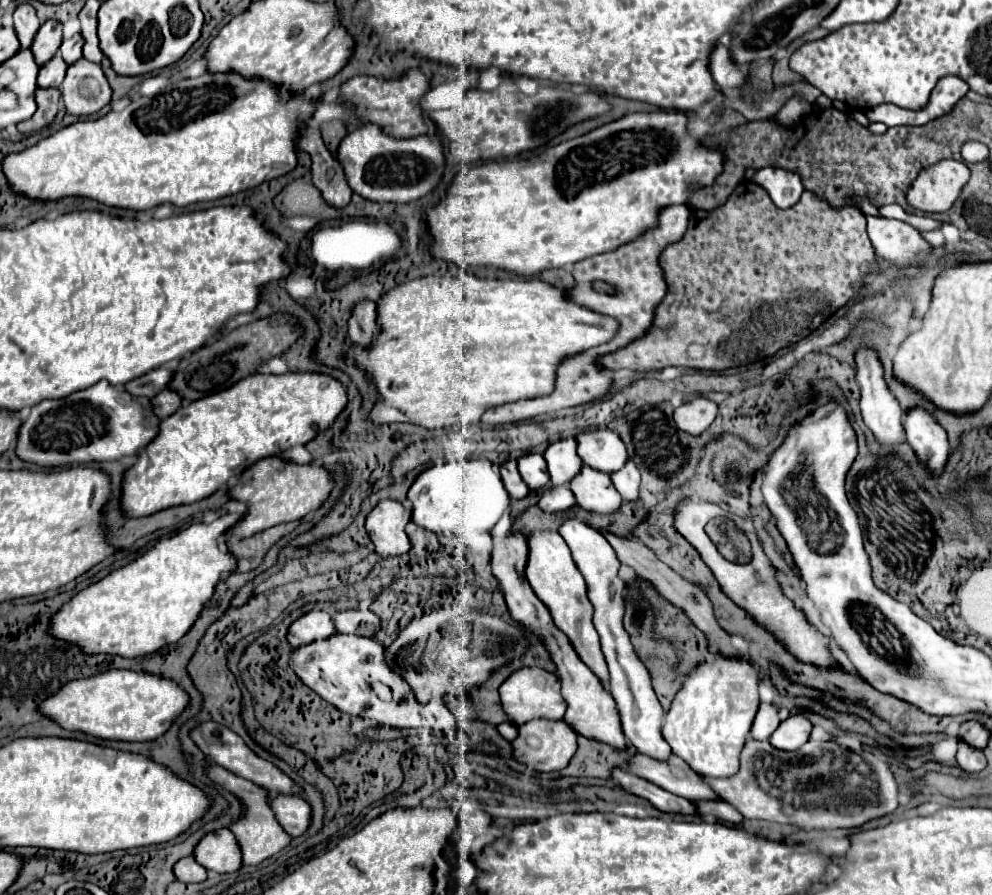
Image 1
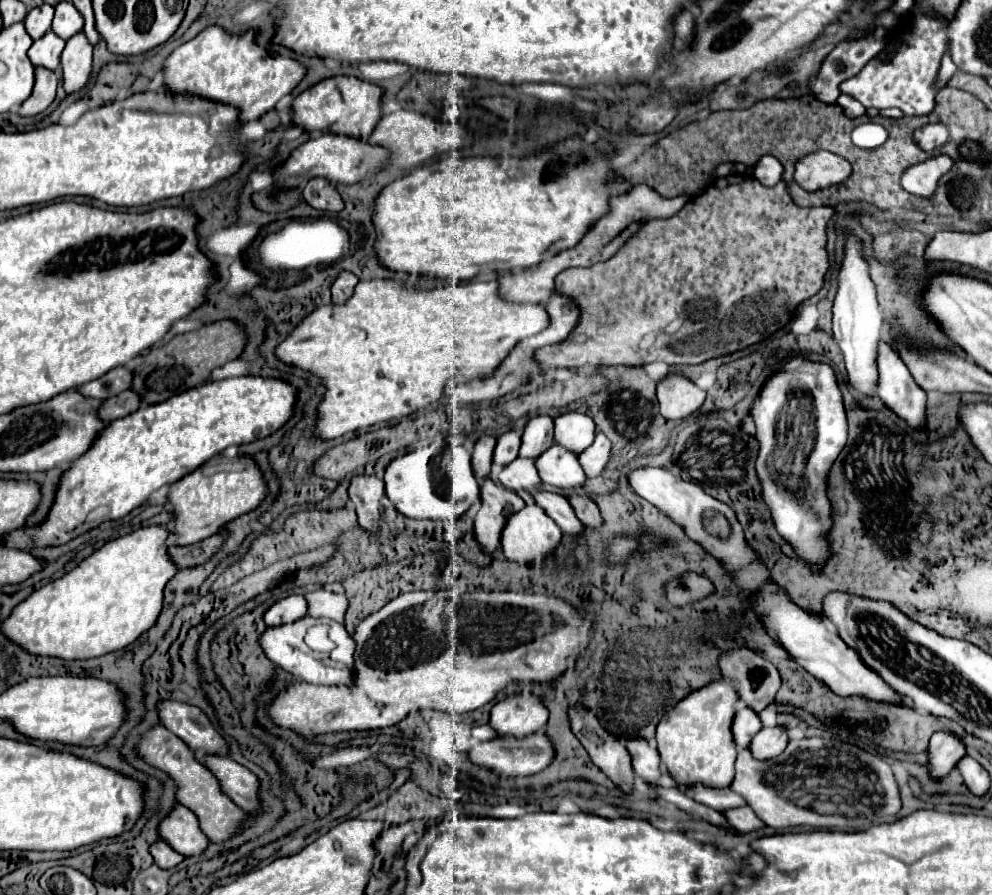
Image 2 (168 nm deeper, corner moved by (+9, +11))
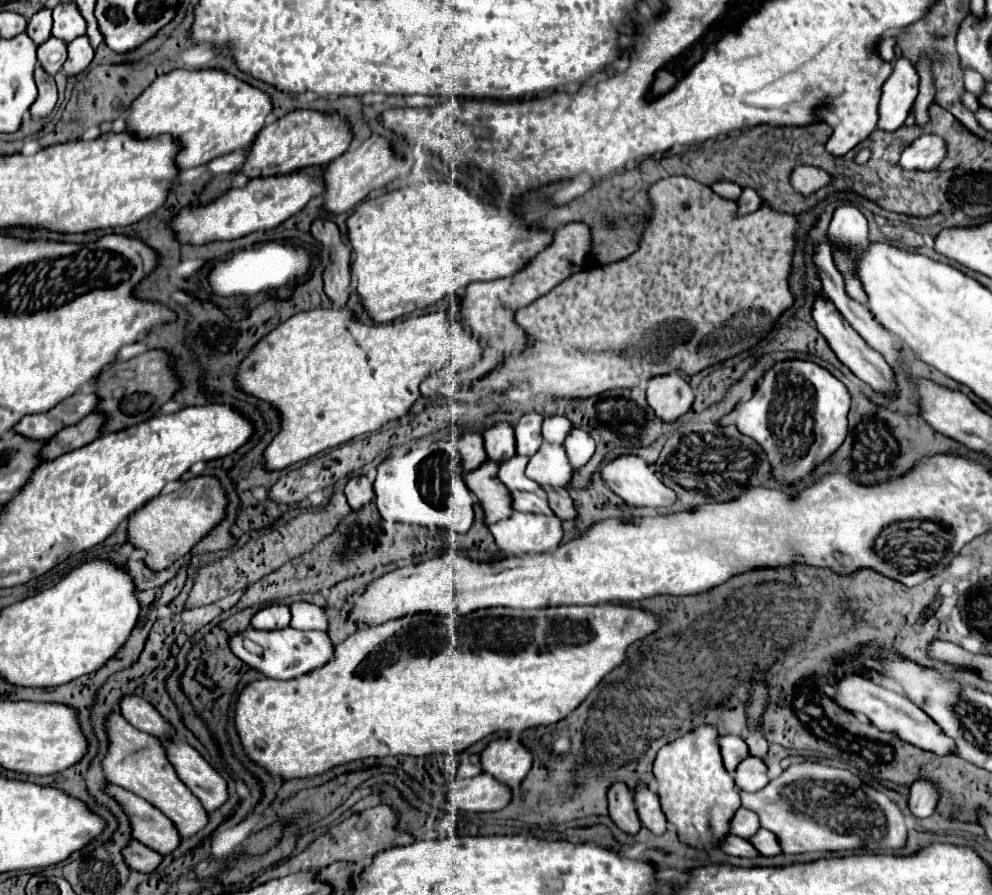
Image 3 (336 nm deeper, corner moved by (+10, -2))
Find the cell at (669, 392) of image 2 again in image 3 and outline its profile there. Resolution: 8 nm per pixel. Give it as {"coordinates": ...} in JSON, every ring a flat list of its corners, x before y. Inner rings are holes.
{"coordinates":[[667,373,653,377,647,389,649,407,663,421,675,421,685,415,693,405,693,389,679,373]]}

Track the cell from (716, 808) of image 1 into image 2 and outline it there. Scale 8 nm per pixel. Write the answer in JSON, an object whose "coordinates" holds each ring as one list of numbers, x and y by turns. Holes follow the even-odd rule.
{"coordinates":[[748,806,730,808,730,810,724,810,722,814,724,814,724,818,728,820,728,824,730,824,732,828,740,830,740,832,752,832,752,830,764,826]]}

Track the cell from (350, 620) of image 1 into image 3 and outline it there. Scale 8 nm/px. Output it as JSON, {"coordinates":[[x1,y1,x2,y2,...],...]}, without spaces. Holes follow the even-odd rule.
{"coordinates":[[299,601,299,603,291,603,291,627,299,629,299,631,309,631,309,629,319,629,325,631,327,629,327,617,323,613,323,607]]}

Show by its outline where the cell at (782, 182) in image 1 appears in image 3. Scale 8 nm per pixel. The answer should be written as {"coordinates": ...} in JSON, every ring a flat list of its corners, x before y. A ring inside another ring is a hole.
{"coordinates":[[743,189,735,203,737,203,737,215,753,213,753,211,755,211,755,209,759,209,759,205,761,205,759,195,757,195,753,189]]}

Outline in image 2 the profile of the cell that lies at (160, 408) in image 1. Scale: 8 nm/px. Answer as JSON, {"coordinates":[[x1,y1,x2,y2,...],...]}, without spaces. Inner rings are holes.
{"coordinates":[[126,390,114,398,108,398,104,402,104,408,100,408,100,414,104,416,104,420,112,422,112,420,128,416,130,412,136,412,140,408,140,404,142,404,142,396,134,390]]}

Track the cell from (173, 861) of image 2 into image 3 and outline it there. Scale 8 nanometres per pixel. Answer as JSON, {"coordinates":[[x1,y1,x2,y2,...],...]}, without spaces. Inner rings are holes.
{"coordinates":[[131,839,123,847,121,855,123,855,129,869,135,869,135,871,141,871,141,873,151,873,161,863,159,853,155,853,153,849,147,849,143,843,139,843,135,839]]}

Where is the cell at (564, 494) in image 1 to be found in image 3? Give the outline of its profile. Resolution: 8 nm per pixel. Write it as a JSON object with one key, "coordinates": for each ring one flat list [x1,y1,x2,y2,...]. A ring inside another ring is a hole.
{"coordinates":[[513,455,507,461,499,463,499,479,505,483,507,489,521,489,521,491,539,491,539,485,535,481,525,477,525,465,529,457]]}

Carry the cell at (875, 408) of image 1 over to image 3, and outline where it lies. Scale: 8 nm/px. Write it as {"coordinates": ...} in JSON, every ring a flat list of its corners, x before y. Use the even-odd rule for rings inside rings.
{"coordinates":[[841,205,835,209,829,225,829,241,835,247,833,259,837,269,845,275,847,293,857,301,865,303,867,295,855,277,855,259,865,251,867,239,867,219,855,205]]}

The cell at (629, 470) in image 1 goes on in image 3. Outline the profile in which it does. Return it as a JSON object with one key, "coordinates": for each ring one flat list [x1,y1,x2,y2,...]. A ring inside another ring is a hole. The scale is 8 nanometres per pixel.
{"coordinates":[[573,427,569,431,569,435,565,437,563,447,567,451,567,457,569,457,569,463,571,463,573,469,585,465,585,461,589,461,591,455,595,453,595,441,593,441,593,437,587,431,577,429,577,427]]}

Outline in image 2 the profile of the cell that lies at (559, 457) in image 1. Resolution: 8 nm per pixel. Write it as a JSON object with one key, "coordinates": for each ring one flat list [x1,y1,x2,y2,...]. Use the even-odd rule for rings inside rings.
{"coordinates":[[536,416,526,424,522,434,522,458,536,460,554,444,554,420,550,416]]}

